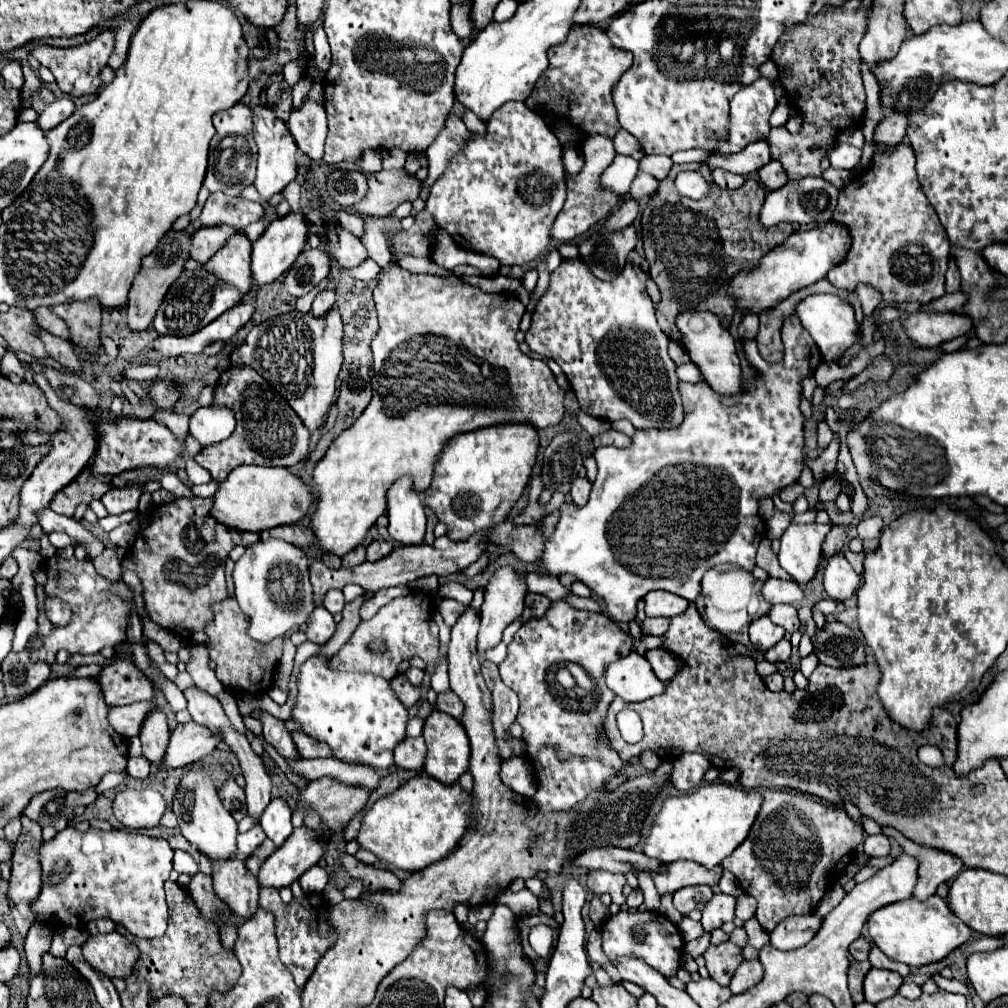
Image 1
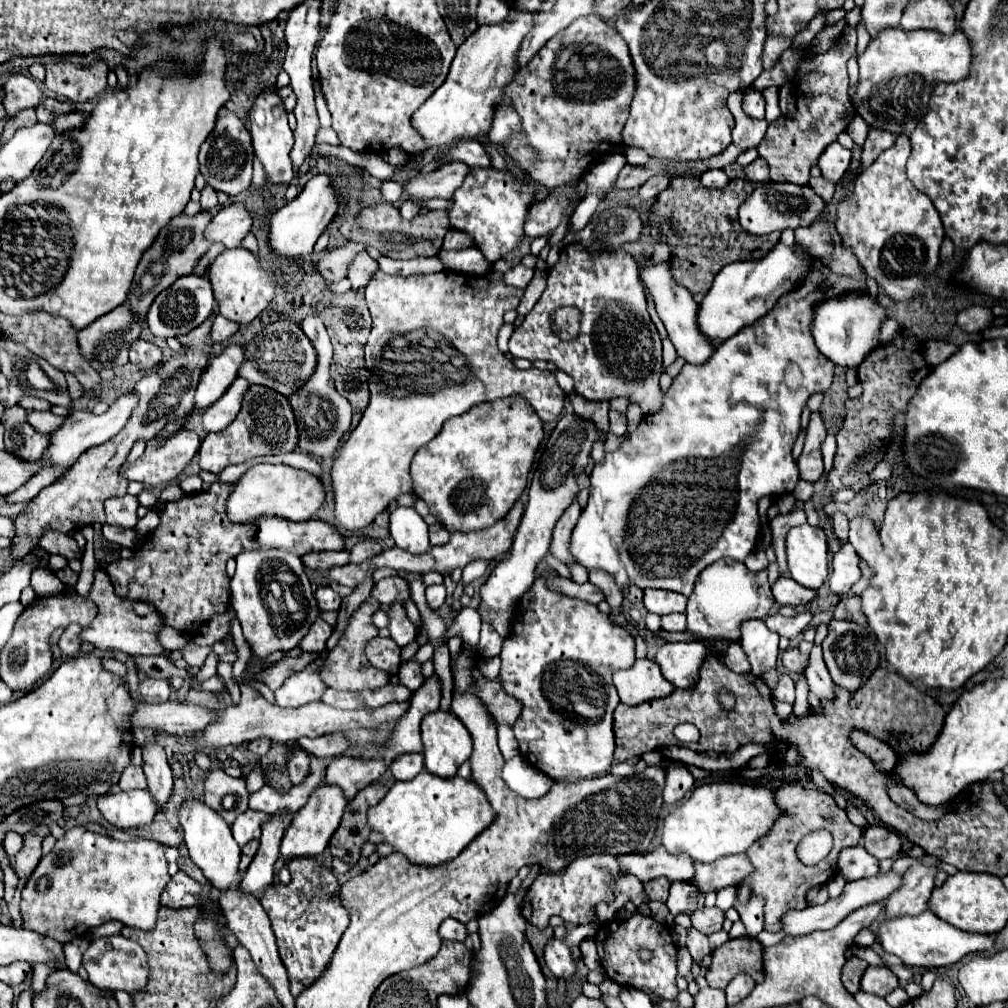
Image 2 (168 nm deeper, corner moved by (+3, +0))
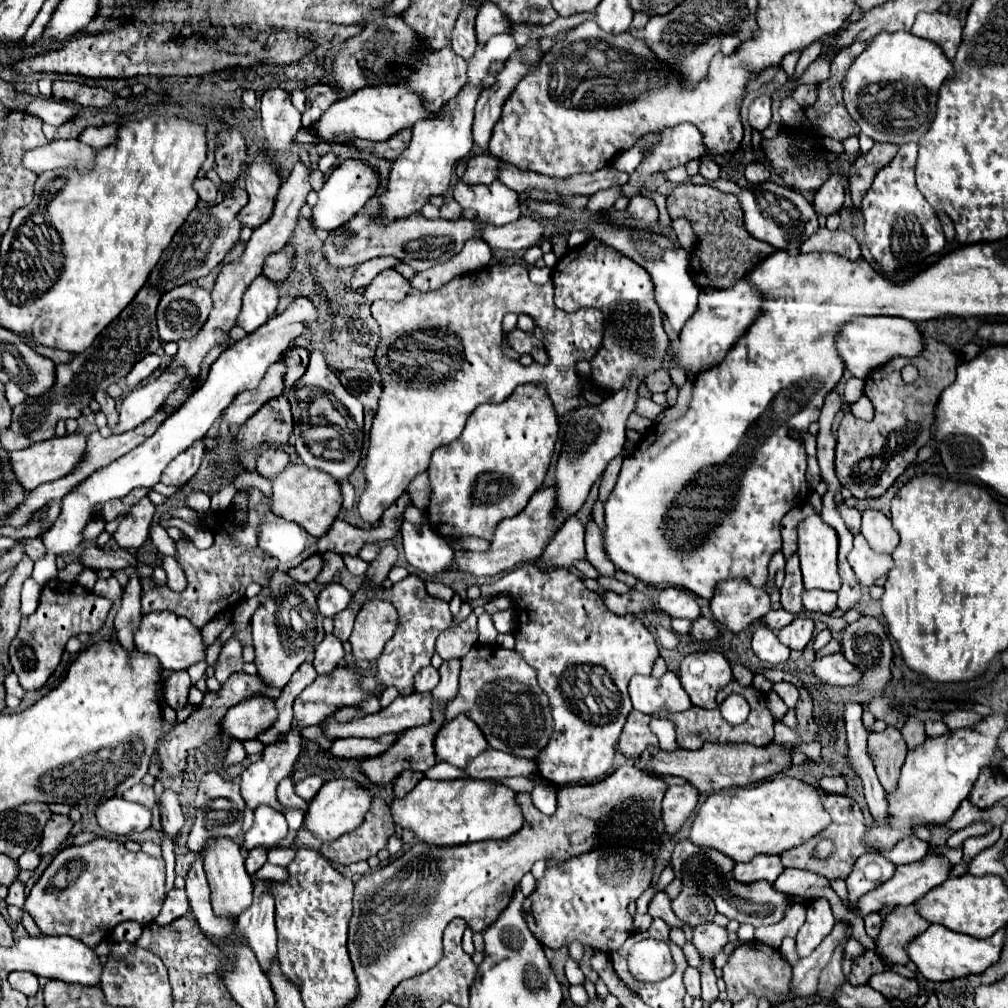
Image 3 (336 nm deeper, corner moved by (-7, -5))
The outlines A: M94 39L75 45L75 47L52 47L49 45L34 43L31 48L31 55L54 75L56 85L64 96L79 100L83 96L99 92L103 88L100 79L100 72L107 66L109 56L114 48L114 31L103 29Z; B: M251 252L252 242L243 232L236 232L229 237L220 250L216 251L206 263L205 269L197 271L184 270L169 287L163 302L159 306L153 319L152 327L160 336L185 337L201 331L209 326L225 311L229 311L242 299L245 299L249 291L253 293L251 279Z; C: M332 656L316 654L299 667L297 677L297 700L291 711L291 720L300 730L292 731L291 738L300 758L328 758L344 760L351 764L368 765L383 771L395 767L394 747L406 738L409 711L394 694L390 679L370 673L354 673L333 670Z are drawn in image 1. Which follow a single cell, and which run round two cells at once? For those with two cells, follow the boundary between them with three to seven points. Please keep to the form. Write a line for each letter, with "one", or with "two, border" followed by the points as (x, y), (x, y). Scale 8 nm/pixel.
A: one
B: two, border (206, 270), (212, 272), (222, 281), (231, 283), (245, 295)
C: two, border (300, 730), (324, 742), (331, 749), (332, 755)

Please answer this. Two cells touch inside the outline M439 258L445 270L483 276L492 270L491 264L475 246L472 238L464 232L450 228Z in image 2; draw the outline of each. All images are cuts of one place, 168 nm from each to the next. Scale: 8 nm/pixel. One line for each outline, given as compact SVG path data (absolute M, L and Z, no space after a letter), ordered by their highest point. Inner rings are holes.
M450 228L445 240L443 240L443 250L461 250L475 246L472 238L464 232Z
M476 246L461 250L441 250L439 258L445 270L483 276L492 270L491 264Z

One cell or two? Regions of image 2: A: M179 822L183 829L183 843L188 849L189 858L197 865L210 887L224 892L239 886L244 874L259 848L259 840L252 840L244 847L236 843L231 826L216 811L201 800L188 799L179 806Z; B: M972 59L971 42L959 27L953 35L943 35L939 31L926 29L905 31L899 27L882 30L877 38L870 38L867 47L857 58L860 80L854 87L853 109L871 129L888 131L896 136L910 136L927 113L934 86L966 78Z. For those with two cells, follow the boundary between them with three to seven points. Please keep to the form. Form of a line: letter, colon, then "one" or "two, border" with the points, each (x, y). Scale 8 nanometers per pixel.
A: two, border (241, 848), (238, 861), (238, 872), (241, 875)
B: one

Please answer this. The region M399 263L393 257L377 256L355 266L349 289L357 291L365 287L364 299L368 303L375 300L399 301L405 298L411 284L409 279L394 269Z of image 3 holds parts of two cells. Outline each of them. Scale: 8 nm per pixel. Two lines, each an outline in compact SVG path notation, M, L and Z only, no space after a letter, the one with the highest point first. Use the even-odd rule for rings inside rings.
M377 256L358 264L355 266L354 274L352 274L349 289L357 291L359 288L365 287L382 270L394 269L397 263L399 263L399 261L396 258Z
M385 269L365 286L363 295L368 303L375 300L399 301L405 298L410 287L409 279L404 278L396 269Z

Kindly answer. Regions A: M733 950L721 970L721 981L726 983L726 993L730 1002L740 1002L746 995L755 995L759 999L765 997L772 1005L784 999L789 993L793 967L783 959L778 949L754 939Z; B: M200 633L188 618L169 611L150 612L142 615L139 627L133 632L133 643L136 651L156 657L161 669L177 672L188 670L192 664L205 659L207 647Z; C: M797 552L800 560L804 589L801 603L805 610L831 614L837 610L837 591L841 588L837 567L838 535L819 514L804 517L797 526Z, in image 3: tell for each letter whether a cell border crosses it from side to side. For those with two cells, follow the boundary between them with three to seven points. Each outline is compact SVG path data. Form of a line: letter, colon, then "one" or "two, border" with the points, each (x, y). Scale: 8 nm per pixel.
A: one
B: one
C: two, border (805, 589), (819, 588), (836, 592)

